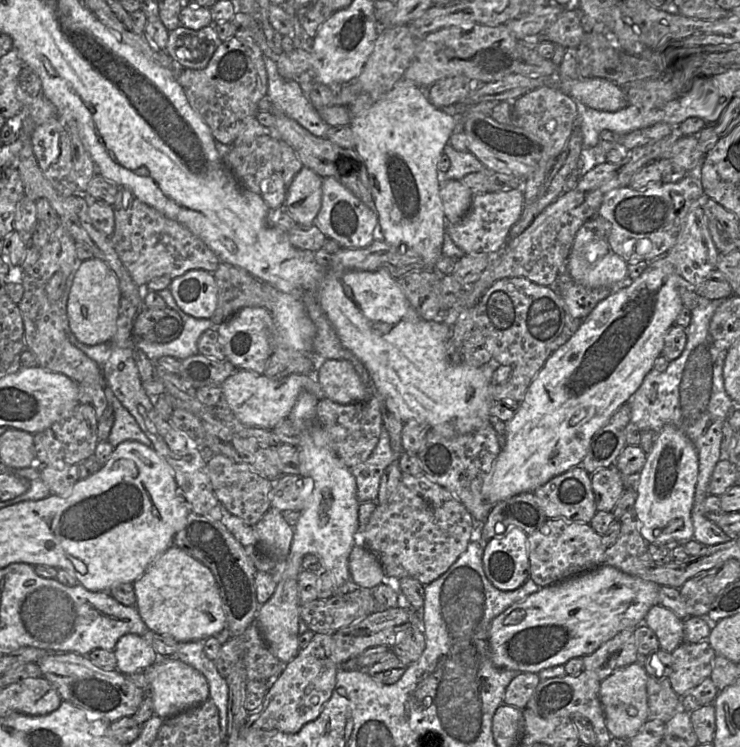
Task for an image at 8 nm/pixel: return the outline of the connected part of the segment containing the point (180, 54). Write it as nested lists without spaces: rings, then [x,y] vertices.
[[[213,25],[200,30],[179,26],[169,32],[166,52],[181,69],[200,70],[208,65],[221,42]]]

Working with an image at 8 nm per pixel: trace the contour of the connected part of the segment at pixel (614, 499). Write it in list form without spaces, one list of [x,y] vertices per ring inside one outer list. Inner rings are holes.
[[[616,467],[600,468],[590,476],[597,511],[612,512],[626,487]]]

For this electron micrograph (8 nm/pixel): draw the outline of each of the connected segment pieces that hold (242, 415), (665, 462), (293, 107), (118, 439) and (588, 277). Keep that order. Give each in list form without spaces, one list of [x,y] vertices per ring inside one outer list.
[[[238,369],[221,385],[223,397],[232,408],[233,415],[249,427],[272,430],[281,420],[288,418],[299,395],[307,391],[319,400],[323,399],[321,388],[313,375],[291,374],[281,379],[271,379],[254,372]]]
[[[673,425],[656,434],[646,463],[636,477],[635,512],[639,530],[649,544],[668,545],[672,550],[680,542],[693,539],[692,507],[699,473],[698,453],[691,440]]]
[[[263,55],[268,80],[267,96],[276,111],[295,120],[311,134],[325,137],[331,128],[318,114],[316,108],[307,100],[296,80],[283,78],[276,63]]]
[[[105,386],[105,390],[109,405],[114,410],[114,424],[108,442],[115,448],[127,440],[138,441],[148,447],[153,447],[153,443],[140,428],[136,419],[123,406],[112,390],[107,386]]]
[[[572,251],[566,262],[566,276],[588,288],[618,287],[627,282],[628,264],[612,253],[589,262],[583,251]]]

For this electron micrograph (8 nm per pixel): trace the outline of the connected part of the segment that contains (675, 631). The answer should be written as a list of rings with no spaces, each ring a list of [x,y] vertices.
[[[659,604],[652,606],[643,623],[657,635],[660,649],[672,653],[684,642],[684,620]]]

